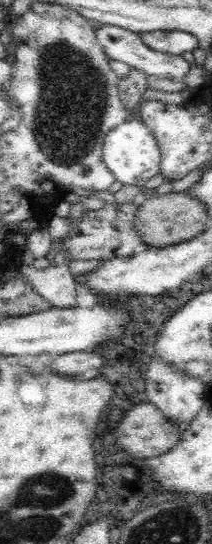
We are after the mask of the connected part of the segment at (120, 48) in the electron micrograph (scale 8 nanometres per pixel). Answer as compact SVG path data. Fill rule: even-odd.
M100 25L94 29L100 47L109 59L124 61L146 75L179 80L188 73L189 63L181 55L162 53L148 46L140 34L116 26Z

